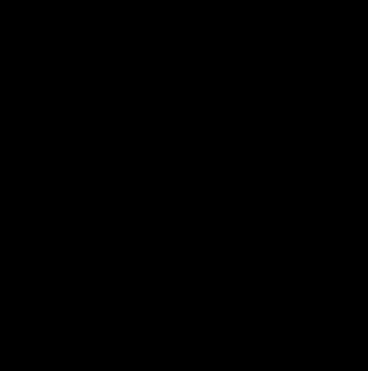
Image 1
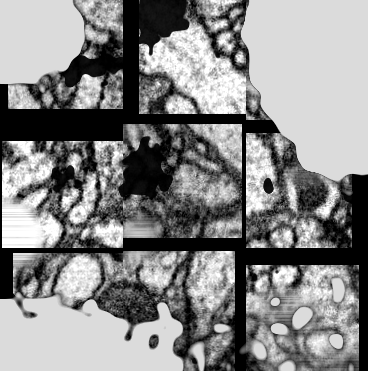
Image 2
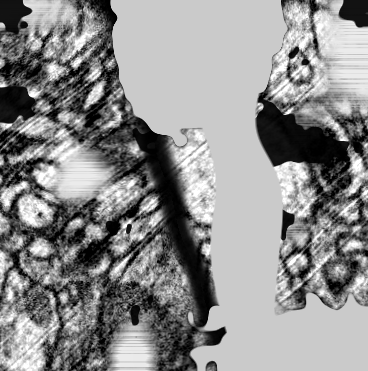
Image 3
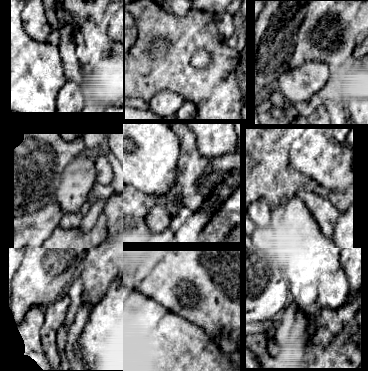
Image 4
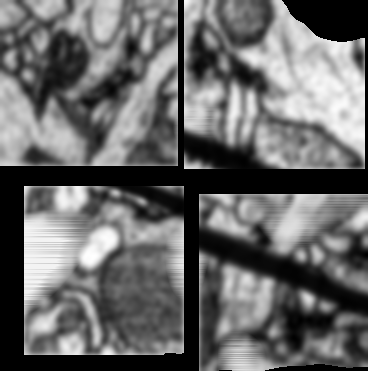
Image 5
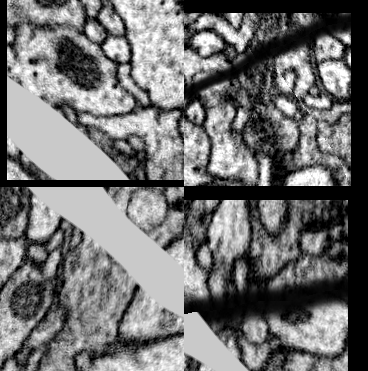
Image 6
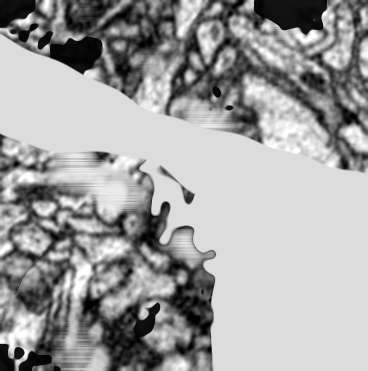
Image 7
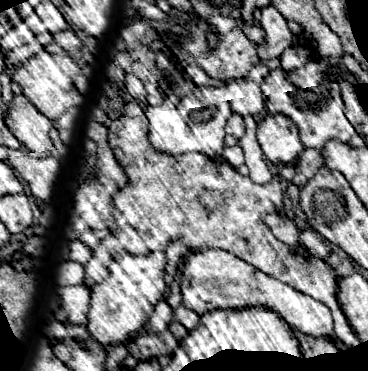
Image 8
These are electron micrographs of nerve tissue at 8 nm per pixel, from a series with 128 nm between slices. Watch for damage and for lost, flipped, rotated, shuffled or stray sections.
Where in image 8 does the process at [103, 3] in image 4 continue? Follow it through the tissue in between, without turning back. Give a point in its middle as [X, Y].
[297, 6]

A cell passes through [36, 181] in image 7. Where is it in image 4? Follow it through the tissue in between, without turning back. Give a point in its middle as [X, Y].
[143, 152]

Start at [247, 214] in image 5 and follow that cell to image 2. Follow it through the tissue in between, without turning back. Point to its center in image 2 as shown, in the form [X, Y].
[214, 166]

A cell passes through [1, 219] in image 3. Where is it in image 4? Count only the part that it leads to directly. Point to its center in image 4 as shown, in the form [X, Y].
[21, 159]

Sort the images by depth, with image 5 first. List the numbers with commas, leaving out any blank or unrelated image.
5, 2, 3, 7, 8, 6, 4

